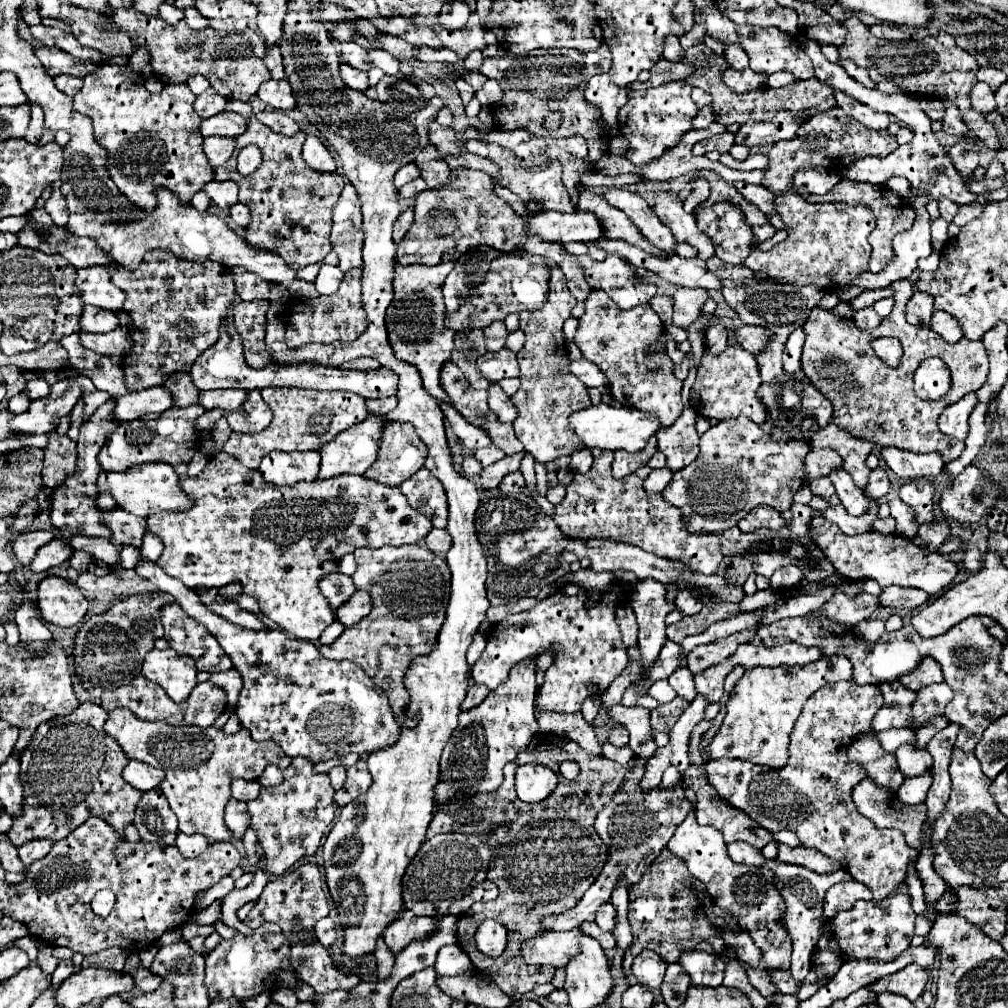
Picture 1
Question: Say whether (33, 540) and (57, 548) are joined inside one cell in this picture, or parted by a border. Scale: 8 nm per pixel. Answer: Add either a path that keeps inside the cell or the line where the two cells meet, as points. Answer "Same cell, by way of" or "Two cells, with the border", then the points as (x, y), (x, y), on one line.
Two cells, with the border (30, 566), (34, 562), (38, 551), (50, 543), (52, 539), (59, 536)

